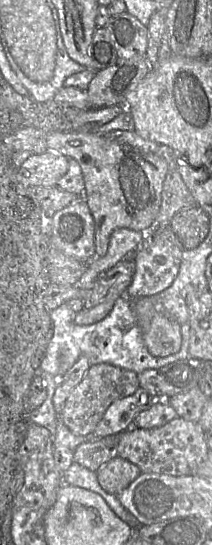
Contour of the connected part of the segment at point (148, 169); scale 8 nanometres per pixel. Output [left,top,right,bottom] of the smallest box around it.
[46,132,169,257]

